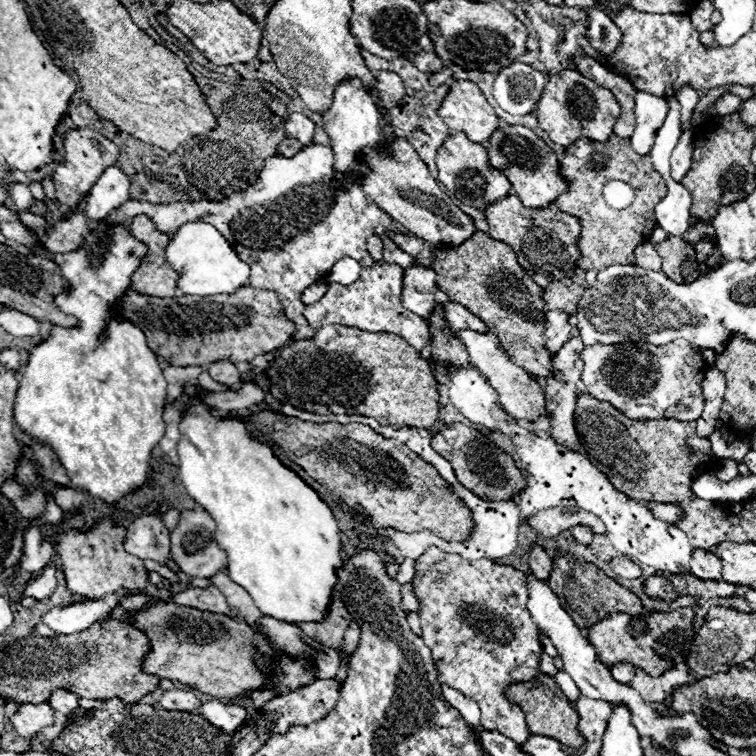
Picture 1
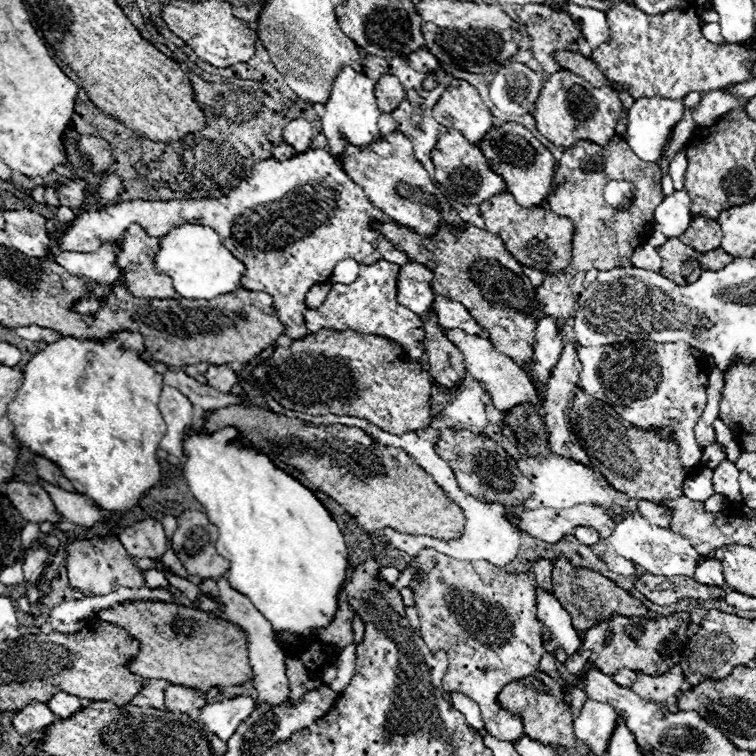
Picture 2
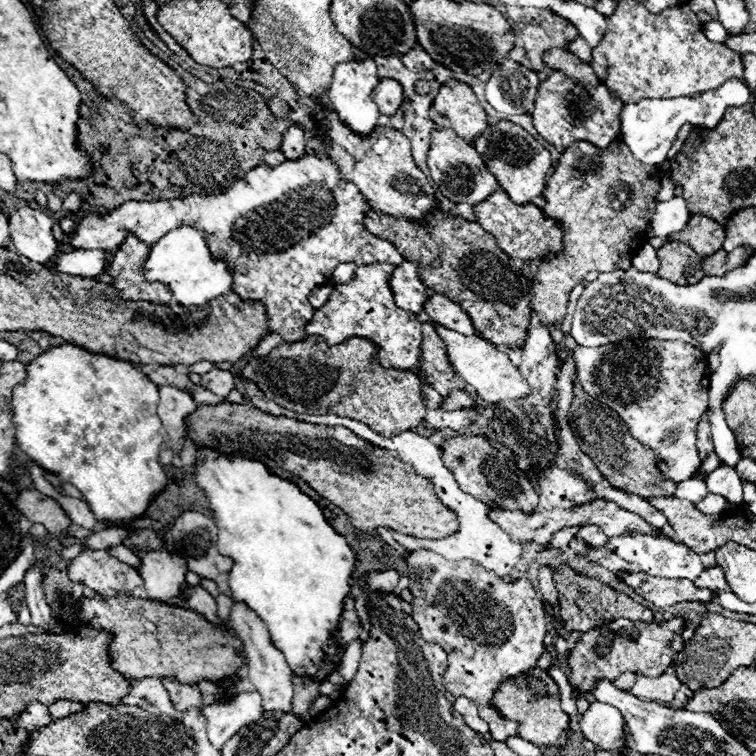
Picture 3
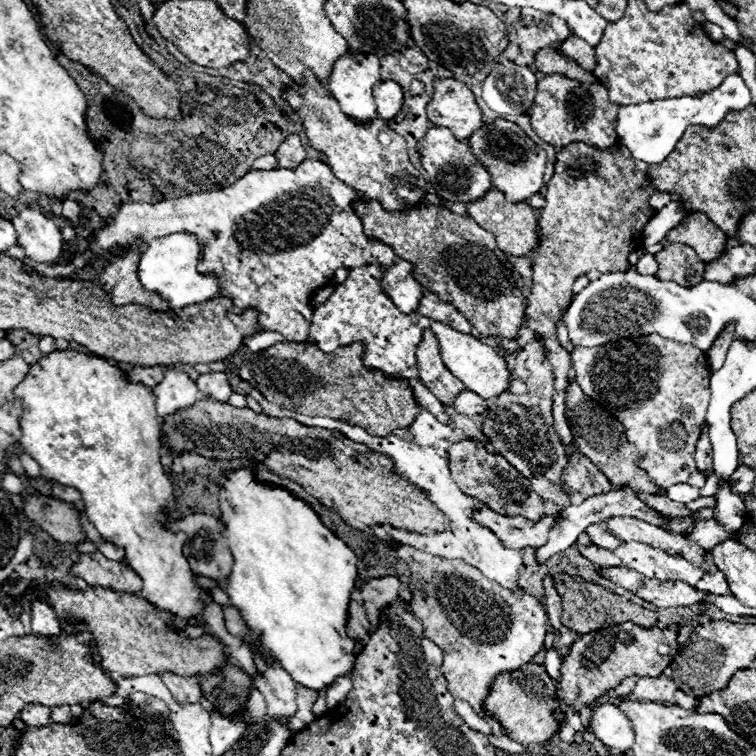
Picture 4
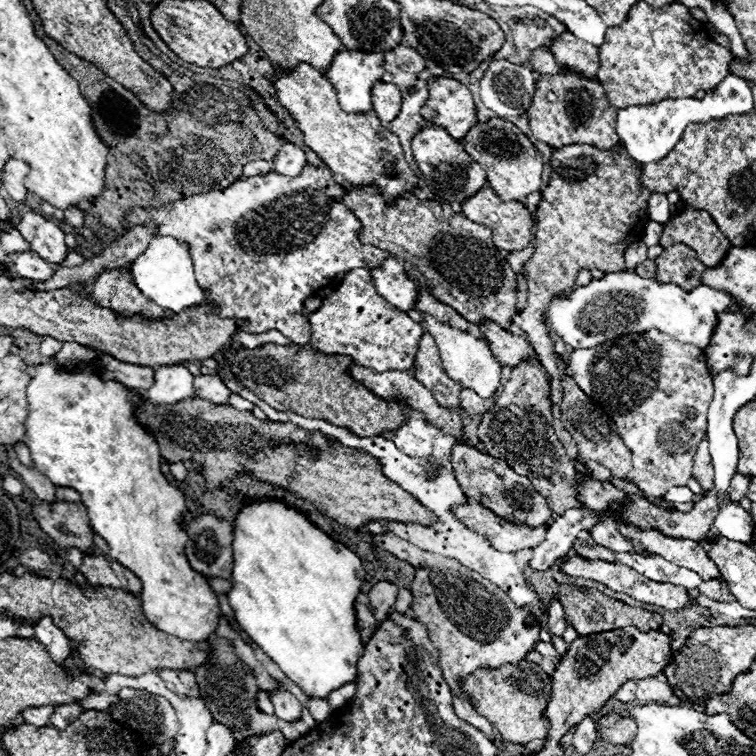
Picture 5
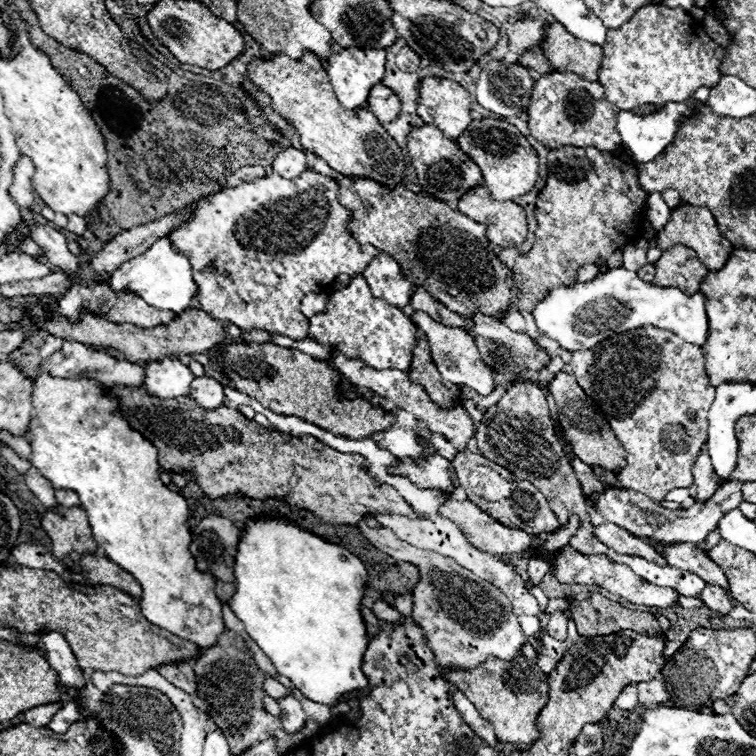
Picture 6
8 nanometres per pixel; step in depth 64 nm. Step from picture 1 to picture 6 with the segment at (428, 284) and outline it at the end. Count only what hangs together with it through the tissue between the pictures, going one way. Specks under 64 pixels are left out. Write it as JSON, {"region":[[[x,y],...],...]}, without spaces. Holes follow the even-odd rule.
{"region":[[[382,252],[370,262],[370,268],[366,268],[364,278],[374,296],[384,298],[388,304],[400,310],[410,304],[410,298],[416,290],[416,286],[402,276],[396,260]]]}

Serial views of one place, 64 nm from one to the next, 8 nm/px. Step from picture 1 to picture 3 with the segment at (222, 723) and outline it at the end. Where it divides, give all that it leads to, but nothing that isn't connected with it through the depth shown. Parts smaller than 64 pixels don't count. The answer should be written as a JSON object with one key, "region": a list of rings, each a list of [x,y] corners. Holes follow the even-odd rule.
{"region":[[[258,692],[238,694],[228,702],[216,702],[202,708],[206,718],[206,732],[216,748],[222,748],[242,726],[262,716],[262,698]]]}

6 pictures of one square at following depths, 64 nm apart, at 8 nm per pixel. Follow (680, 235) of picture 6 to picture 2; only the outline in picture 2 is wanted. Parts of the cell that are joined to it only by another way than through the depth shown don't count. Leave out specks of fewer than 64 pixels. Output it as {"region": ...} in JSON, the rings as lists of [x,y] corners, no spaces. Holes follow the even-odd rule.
{"region":[[[696,216],[690,224],[690,228],[680,236],[680,240],[688,246],[692,246],[698,252],[708,252],[720,248],[722,240],[722,230],[716,220],[710,218],[700,218]]]}

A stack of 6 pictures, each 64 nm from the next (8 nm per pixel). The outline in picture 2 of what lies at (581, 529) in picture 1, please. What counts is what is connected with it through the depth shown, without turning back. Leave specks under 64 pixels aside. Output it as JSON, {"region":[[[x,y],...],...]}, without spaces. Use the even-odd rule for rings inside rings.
{"region":[[[578,526],[578,528],[574,530],[574,536],[576,536],[582,544],[586,544],[586,546],[592,546],[592,544],[596,544],[596,542],[600,540],[598,532],[594,532],[594,528],[586,528],[586,526]]]}

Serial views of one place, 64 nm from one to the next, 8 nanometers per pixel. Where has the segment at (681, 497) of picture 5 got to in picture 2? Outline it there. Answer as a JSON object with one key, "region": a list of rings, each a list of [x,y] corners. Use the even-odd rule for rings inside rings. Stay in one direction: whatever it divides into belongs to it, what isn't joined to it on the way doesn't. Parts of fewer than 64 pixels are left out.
{"region":[[[702,468],[696,474],[688,476],[684,482],[684,494],[690,500],[700,500],[700,502],[708,500],[712,494],[716,494],[712,488],[712,474],[714,472],[710,468]]]}

